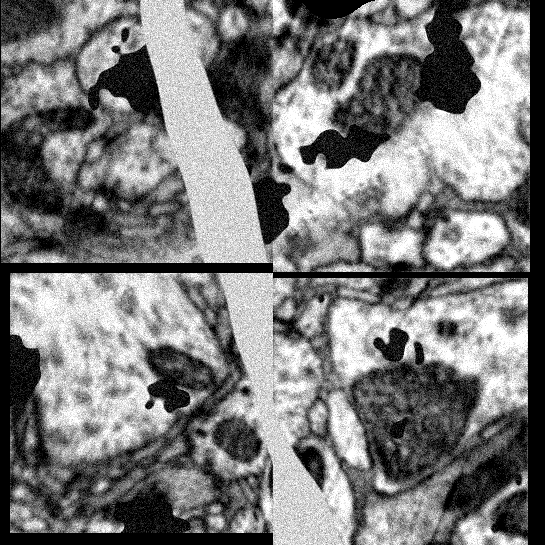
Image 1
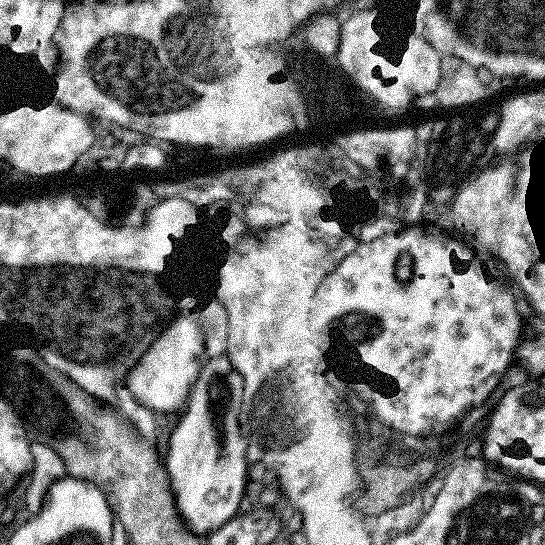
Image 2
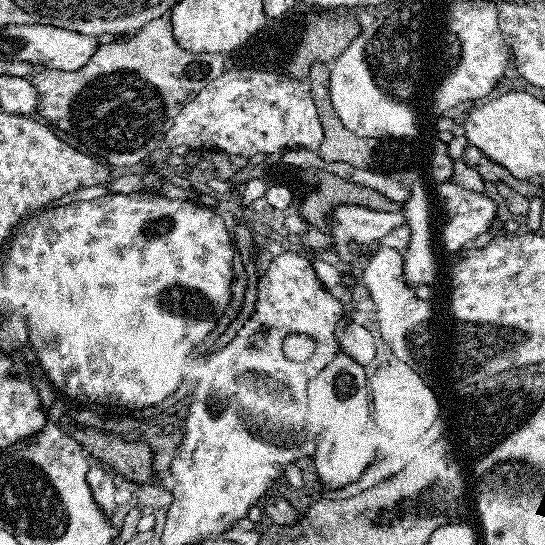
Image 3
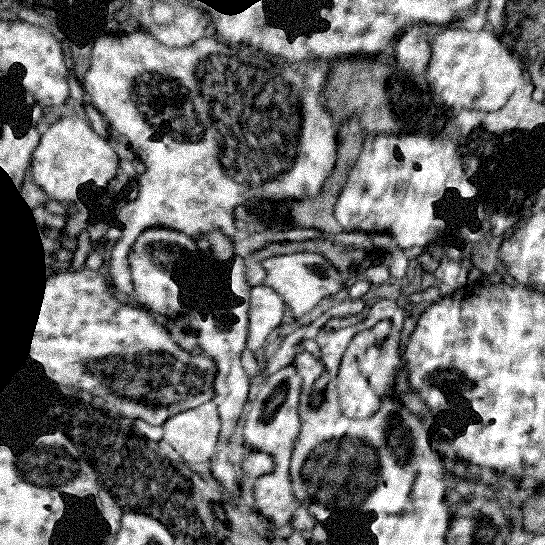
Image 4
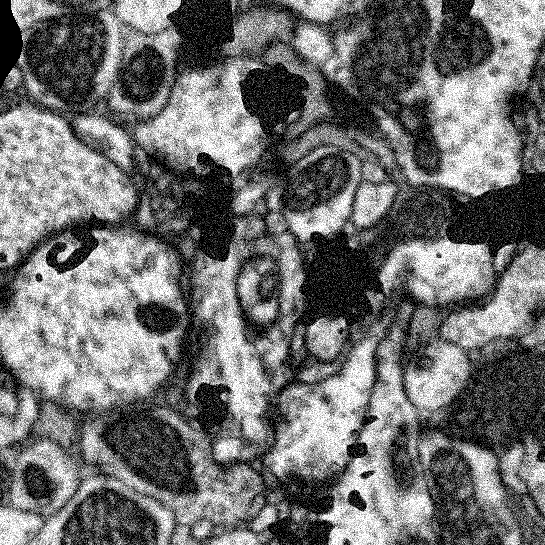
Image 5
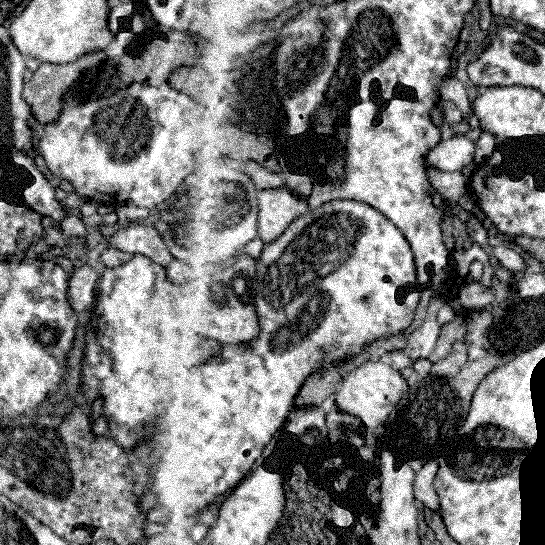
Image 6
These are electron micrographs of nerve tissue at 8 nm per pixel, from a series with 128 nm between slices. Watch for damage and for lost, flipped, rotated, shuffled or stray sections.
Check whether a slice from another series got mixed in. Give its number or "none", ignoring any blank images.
none

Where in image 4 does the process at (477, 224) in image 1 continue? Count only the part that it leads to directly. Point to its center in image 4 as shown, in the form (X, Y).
(165, 262)

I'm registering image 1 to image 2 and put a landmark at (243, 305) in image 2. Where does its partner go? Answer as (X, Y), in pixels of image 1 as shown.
(295, 381)

